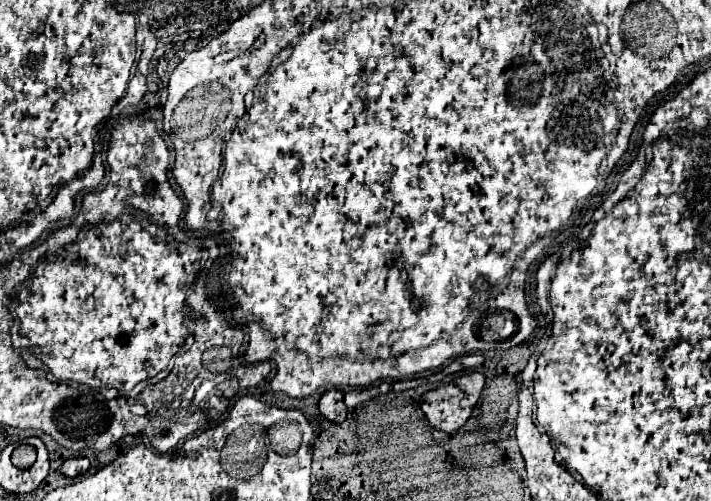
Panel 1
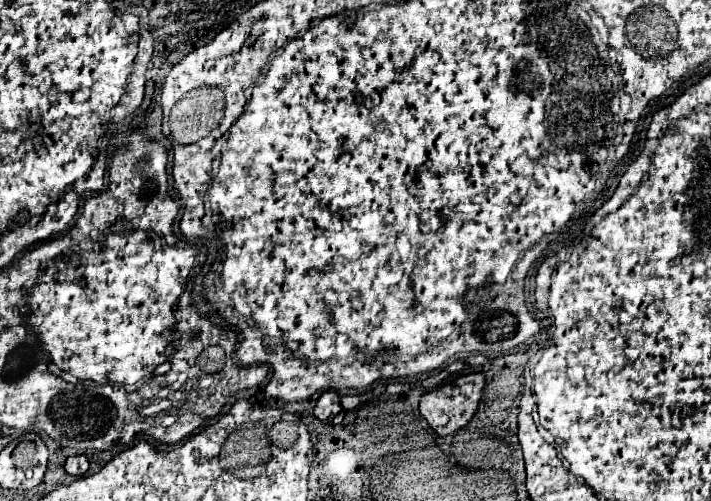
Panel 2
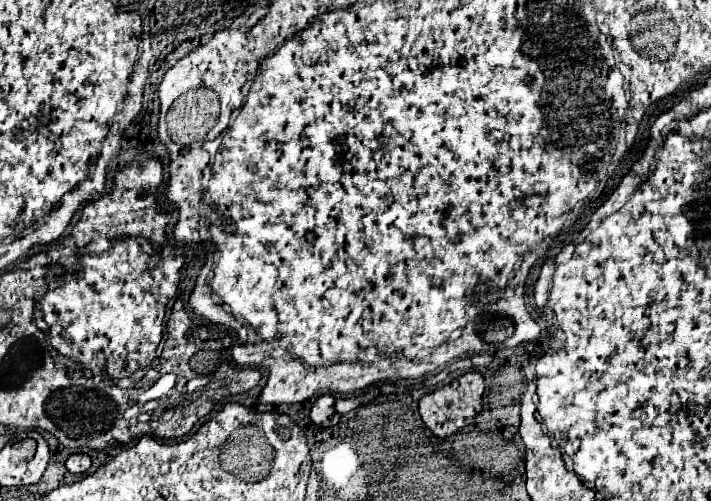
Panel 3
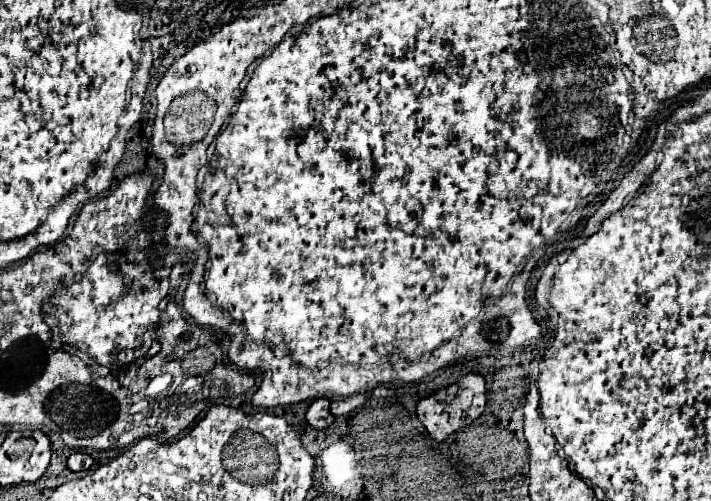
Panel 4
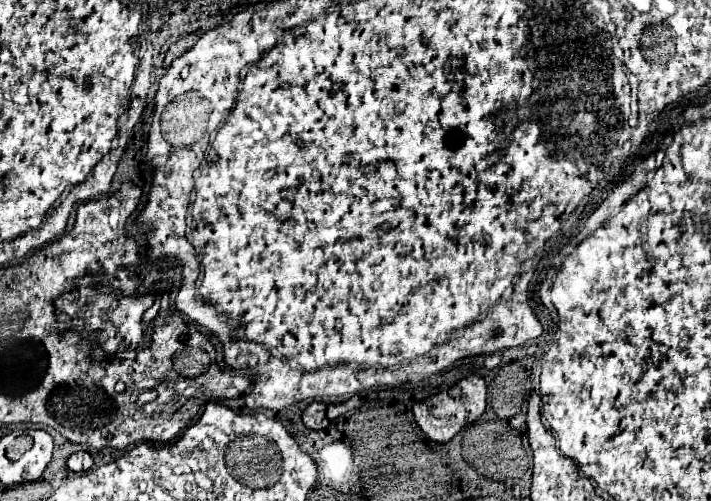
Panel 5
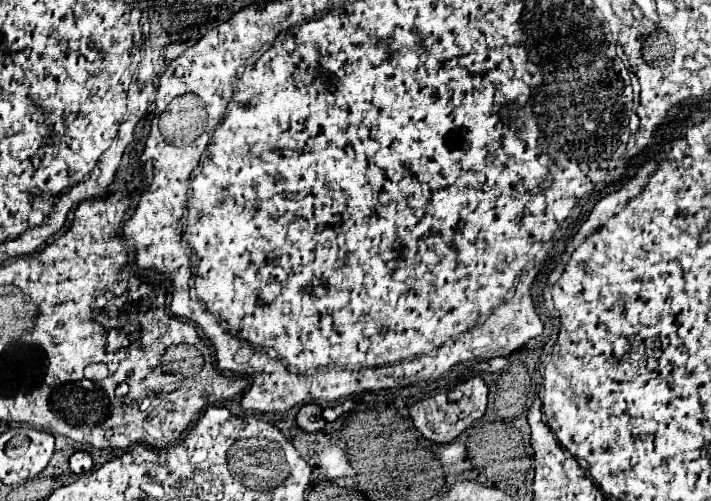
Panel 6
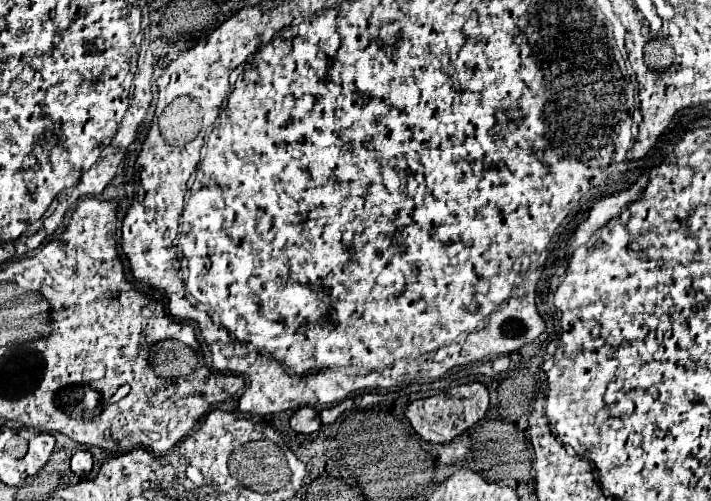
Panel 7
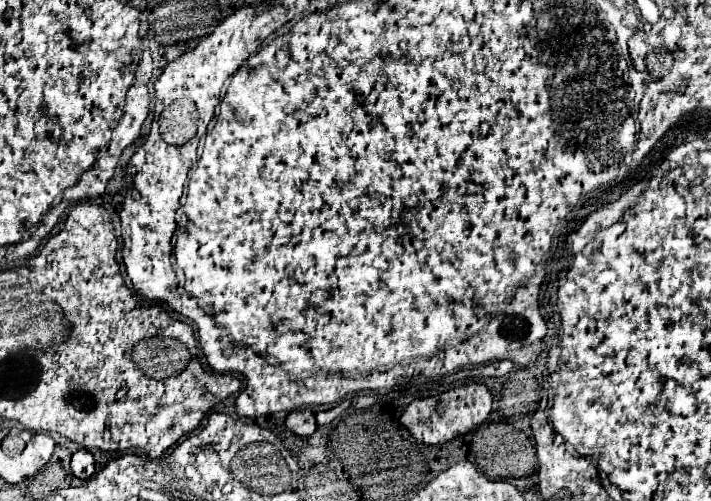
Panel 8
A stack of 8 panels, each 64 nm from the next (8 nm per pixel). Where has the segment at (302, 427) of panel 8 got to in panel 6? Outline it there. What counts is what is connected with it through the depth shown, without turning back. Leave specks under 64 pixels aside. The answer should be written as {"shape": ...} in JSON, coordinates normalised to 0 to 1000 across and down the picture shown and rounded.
{"shape":[[[430,806],[422,814],[419,830],[416,830],[416,846],[428,858],[428,862],[444,862],[456,854],[456,834],[453,834],[453,814],[444,806]]]}

